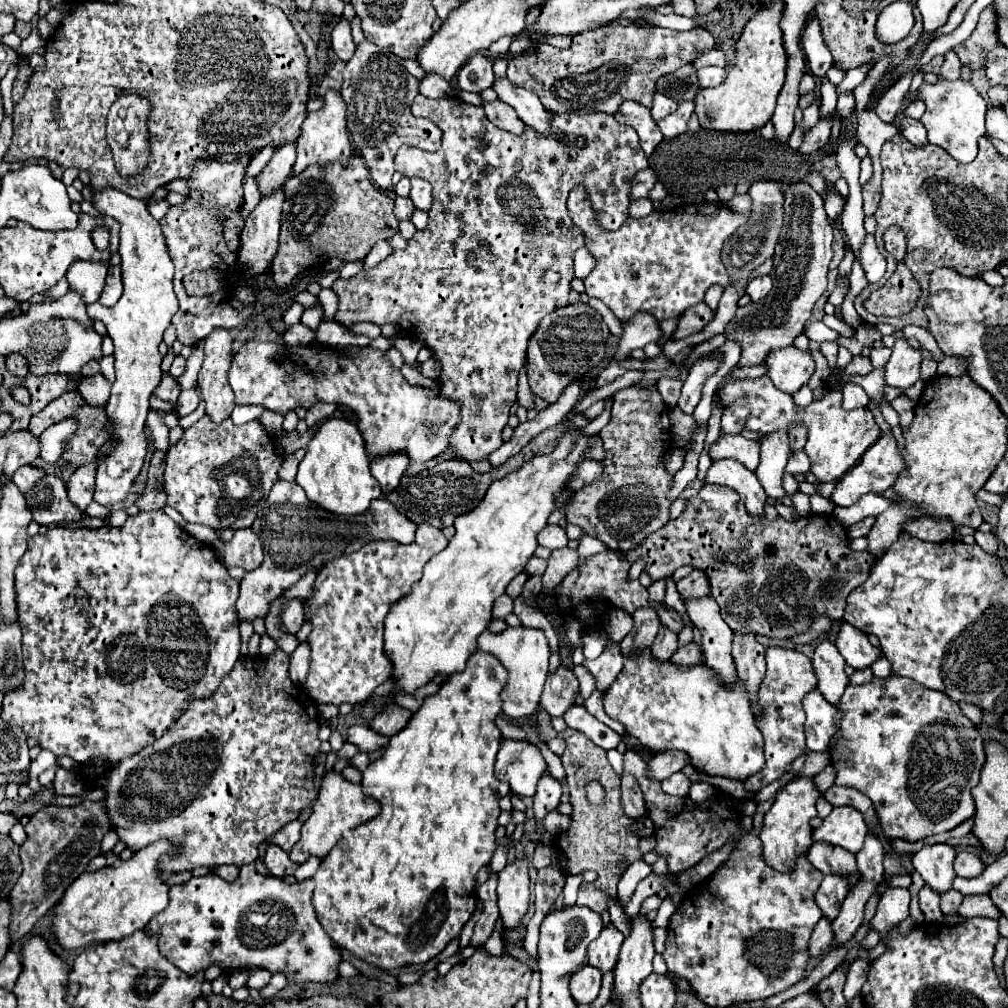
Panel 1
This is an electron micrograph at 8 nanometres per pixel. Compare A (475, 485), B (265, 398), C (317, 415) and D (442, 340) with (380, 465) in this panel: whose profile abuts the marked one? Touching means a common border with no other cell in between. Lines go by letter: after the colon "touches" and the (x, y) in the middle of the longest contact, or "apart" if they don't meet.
A: touches (396, 487)
B: touches (392, 454)
C: apart
D: apart

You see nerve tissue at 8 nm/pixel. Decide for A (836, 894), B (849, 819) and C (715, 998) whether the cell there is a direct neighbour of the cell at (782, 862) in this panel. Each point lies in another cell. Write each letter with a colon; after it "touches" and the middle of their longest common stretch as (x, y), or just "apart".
A: apart
B: touches (811, 836)
C: touches (761, 849)

